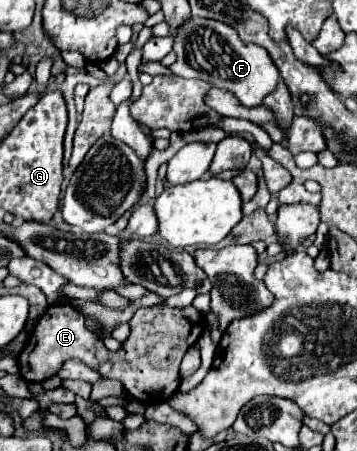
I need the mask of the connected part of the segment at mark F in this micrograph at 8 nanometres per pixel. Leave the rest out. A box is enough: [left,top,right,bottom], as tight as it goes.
[168,17,280,107]

